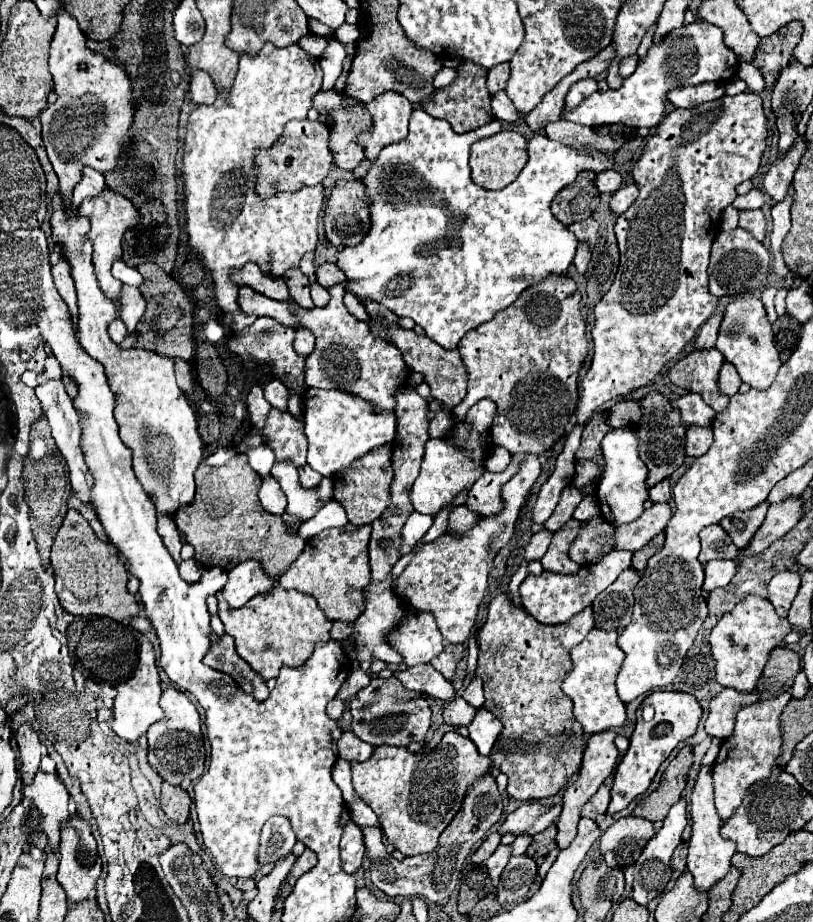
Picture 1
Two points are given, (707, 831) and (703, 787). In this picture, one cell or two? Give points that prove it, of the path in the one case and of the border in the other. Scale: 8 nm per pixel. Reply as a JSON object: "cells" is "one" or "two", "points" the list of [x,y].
{"cells":"one","points":[[701,823]]}

